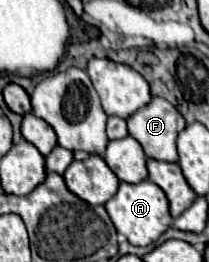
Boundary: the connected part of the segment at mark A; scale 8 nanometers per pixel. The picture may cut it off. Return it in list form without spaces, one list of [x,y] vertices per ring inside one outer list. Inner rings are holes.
[[[144,180],[138,184],[122,182],[118,186],[118,192],[104,204],[104,208],[108,210],[108,216],[112,218],[116,230],[124,234],[128,242],[134,246],[148,246],[172,226],[172,216],[168,212],[168,198],[162,192],[162,188],[150,180]]]

